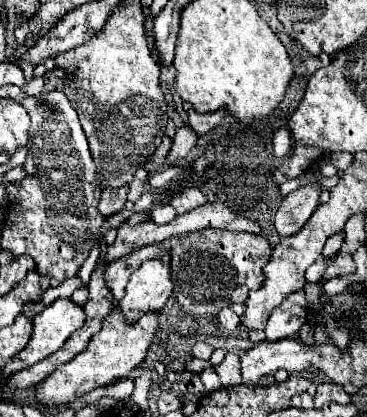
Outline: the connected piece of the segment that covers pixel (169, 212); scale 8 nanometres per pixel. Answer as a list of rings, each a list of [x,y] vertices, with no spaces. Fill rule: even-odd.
[[[164,205],[164,207],[156,207],[156,209],[152,209],[152,213],[150,213],[150,221],[162,225],[162,223],[170,223],[176,215],[178,215],[178,213],[176,213],[176,209],[174,209],[172,205]]]

